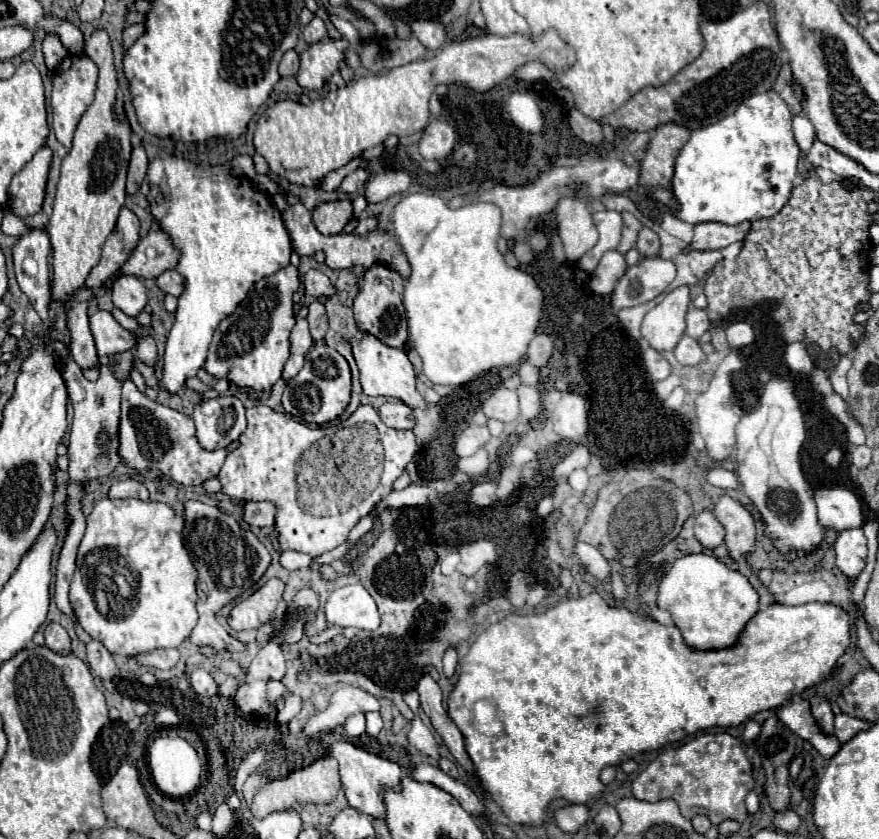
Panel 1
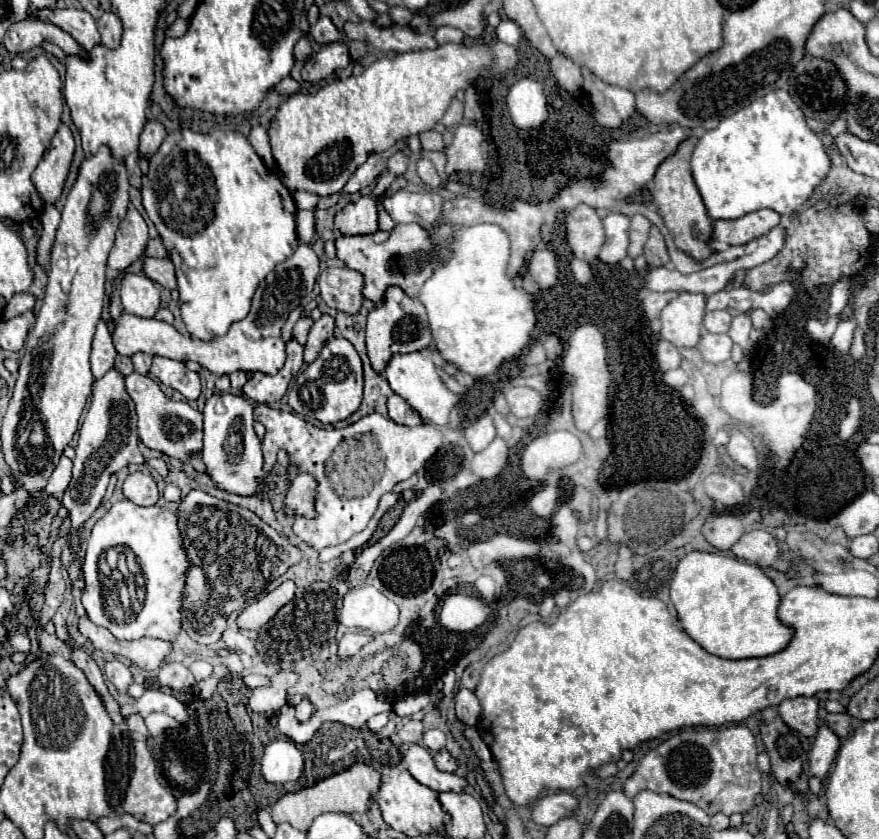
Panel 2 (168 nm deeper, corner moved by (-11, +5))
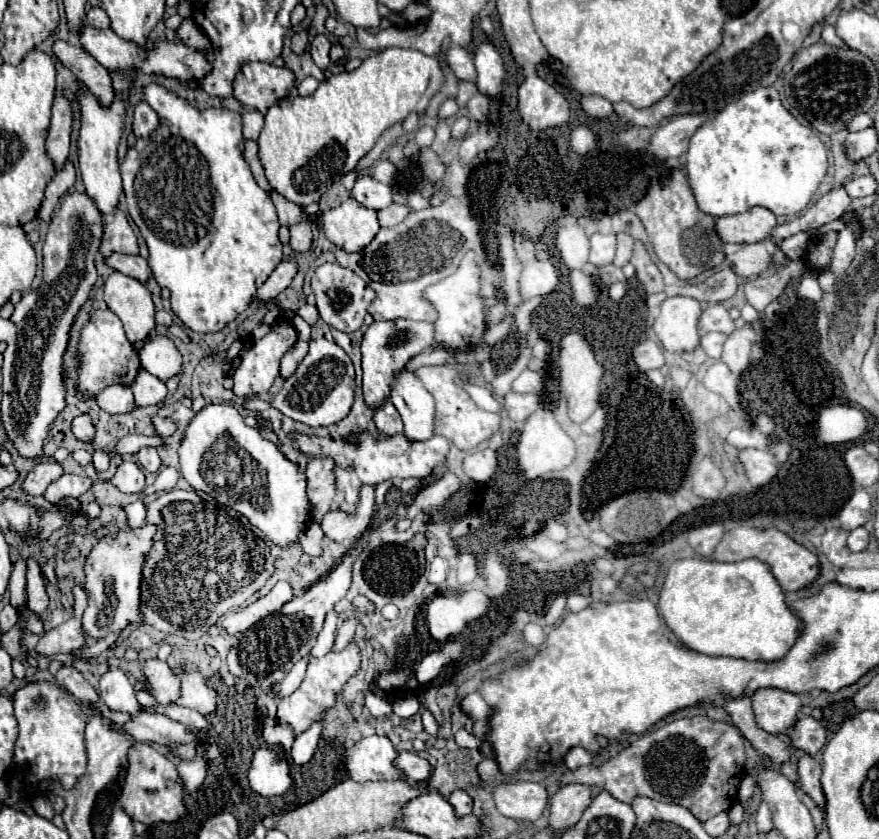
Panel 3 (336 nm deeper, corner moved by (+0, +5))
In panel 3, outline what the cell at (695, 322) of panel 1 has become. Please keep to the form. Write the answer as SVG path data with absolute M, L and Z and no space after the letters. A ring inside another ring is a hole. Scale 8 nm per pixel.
M712 304L708 306L698 322L698 328L702 332L724 332L730 334L734 332L734 322L728 316L728 310L722 304Z

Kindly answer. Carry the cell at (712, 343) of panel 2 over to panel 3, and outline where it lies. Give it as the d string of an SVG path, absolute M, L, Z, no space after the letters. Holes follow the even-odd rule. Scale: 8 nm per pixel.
M702 332L700 346L706 350L706 354L708 354L710 358L720 358L720 354L722 354L722 334Z

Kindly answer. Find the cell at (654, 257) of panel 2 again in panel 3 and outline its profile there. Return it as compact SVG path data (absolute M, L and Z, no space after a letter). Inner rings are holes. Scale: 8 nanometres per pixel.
M640 240L634 244L632 264L634 264L634 268L636 268L638 280L644 284L646 290L650 290L650 292L660 292L660 290L664 288L664 284L662 284L662 274L660 274L660 270L656 268L656 264L652 262L650 254L646 252L646 248L644 248L644 244L642 244Z

